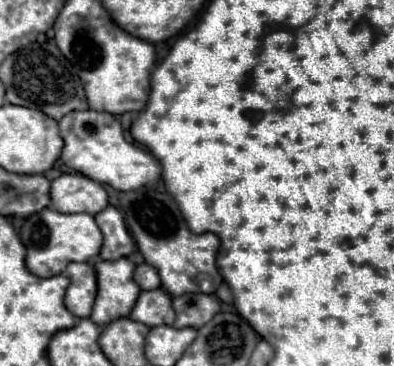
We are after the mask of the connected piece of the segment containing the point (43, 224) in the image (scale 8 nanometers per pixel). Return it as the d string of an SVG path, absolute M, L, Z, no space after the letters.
M46 208L38 214L26 218L20 228L20 240L26 246L26 266L32 274L40 278L50 278L62 274L70 262L88 262L98 256L102 246L102 232L94 222L92 214L62 214Z

